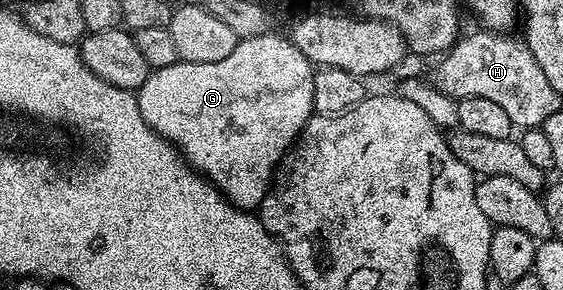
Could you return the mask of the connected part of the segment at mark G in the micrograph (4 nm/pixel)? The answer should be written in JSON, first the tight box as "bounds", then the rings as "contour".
{"bounds":[135,33,315,212],"contour":[[[262,33],[250,39],[238,41],[233,53],[228,54],[223,61],[215,61],[214,64],[193,64],[178,61],[158,71],[150,70],[147,81],[143,81],[143,85],[135,93],[139,113],[143,113],[143,121],[147,121],[151,130],[172,143],[187,160],[189,166],[195,169],[196,174],[204,175],[230,203],[234,203],[236,207],[247,212],[260,208],[263,197],[269,191],[270,183],[273,182],[273,173],[277,170],[277,164],[281,162],[285,152],[292,147],[294,139],[300,135],[301,130],[305,128],[305,122],[315,111],[312,95],[314,64],[310,63],[307,57],[303,57],[303,53],[299,53],[299,49],[295,49],[295,45],[284,34],[273,34]]]}

